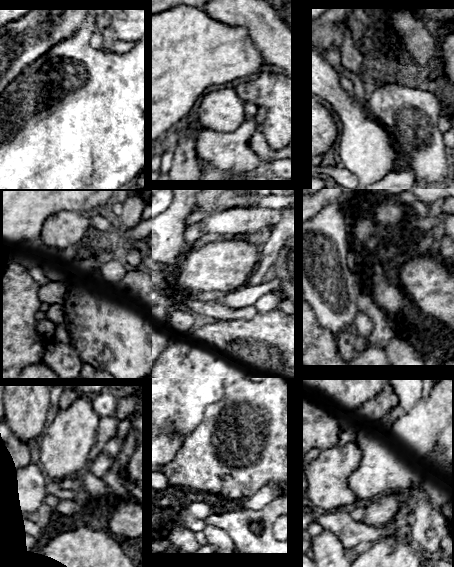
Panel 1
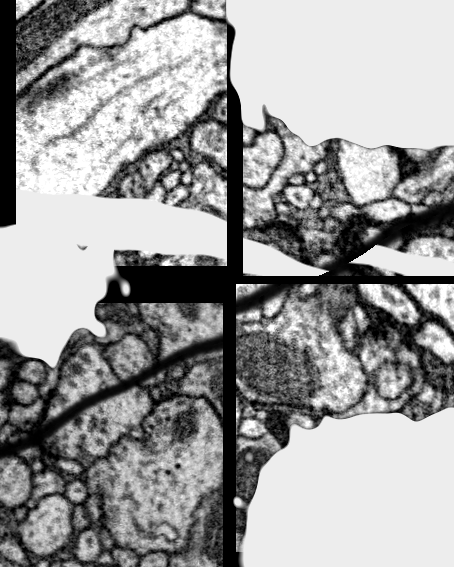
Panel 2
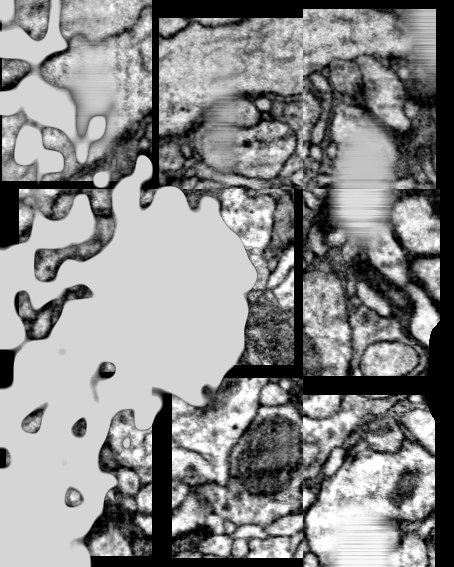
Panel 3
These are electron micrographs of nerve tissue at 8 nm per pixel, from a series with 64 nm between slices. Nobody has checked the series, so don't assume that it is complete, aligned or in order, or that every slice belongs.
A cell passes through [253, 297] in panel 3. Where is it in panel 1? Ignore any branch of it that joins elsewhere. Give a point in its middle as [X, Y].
[271, 358]

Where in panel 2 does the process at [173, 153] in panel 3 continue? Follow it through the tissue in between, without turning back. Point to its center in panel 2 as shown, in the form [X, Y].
[155, 165]

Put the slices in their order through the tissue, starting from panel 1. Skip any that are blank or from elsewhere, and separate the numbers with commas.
1, 2, 3

